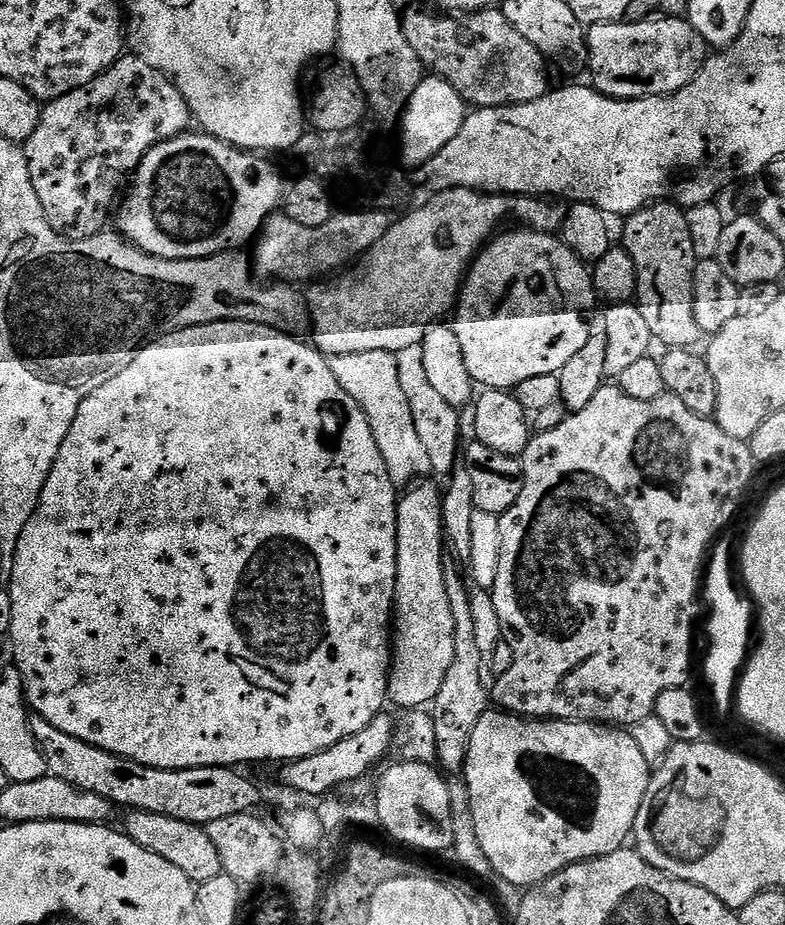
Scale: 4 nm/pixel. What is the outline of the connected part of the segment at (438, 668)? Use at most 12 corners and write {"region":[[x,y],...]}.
{"region":[[441,489],[396,506],[388,699],[431,705],[454,659]]}

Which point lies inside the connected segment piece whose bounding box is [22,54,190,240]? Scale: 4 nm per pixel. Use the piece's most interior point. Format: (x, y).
(89, 143)

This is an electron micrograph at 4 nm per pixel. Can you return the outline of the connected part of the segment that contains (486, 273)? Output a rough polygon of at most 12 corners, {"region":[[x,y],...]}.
{"region":[[497,235],[454,309],[466,370],[515,390],[592,337],[559,235]]}

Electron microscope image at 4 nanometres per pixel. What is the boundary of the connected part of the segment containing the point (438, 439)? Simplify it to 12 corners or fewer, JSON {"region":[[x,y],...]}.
{"region":[[422,346],[395,353],[418,438],[438,477],[462,456],[461,413],[436,393]]}

